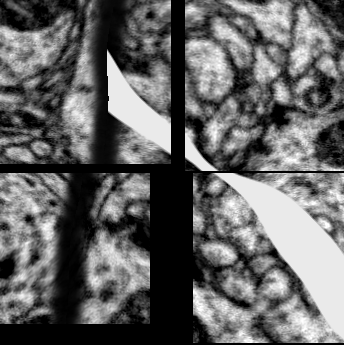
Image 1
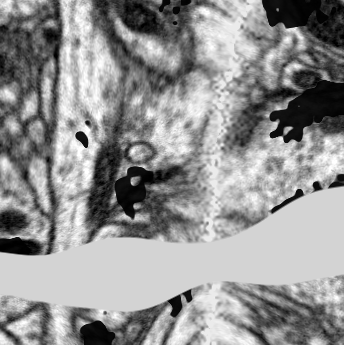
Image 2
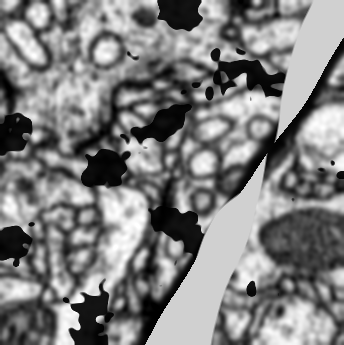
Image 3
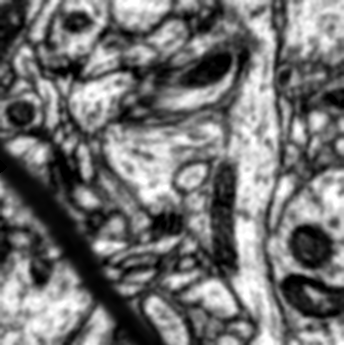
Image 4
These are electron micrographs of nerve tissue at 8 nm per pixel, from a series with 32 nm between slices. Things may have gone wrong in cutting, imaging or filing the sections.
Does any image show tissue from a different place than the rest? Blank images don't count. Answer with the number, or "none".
3

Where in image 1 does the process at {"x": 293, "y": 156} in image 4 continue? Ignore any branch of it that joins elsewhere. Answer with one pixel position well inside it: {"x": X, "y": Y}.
{"x": 40, "y": 147}

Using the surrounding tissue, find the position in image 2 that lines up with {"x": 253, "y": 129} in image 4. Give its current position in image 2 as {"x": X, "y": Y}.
{"x": 89, "y": 111}

